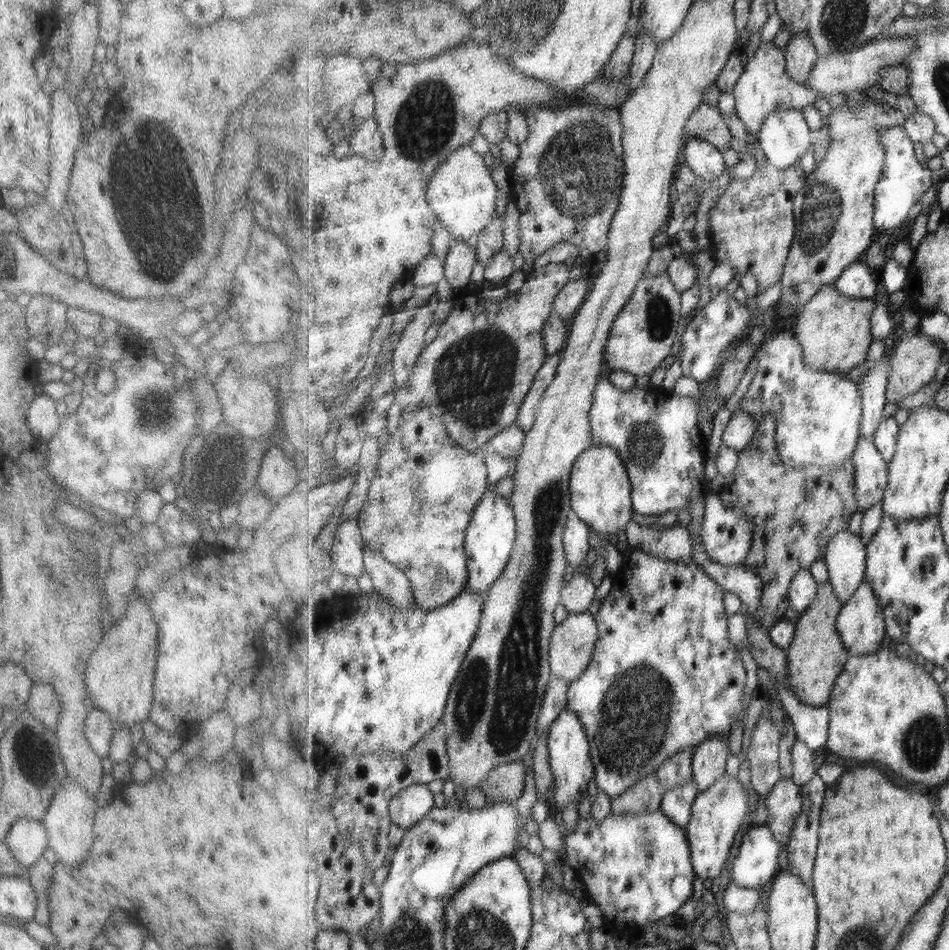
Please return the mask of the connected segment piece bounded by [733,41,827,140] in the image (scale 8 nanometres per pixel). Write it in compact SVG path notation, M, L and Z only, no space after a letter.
M772 41L763 42L754 58L749 59L745 67L745 72L740 76L740 80L737 81L733 93L736 98L736 114L738 115L738 118L743 122L747 132L754 135L758 140L761 129L764 128L765 119L768 116L771 116L778 110L791 110L792 108L795 110L802 110L802 108L805 108L806 106L815 104L819 98L827 98L827 96L823 96L806 88L805 85L795 82L788 75L785 49L779 49Z

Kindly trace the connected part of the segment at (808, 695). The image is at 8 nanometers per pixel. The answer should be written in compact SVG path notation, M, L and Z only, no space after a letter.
M830 582L819 585L817 596L811 606L799 615L796 622L795 638L786 649L789 659L789 685L795 689L799 701L813 707L825 707L831 700L833 690L845 664L850 660L848 648L845 648L836 624L843 604L837 598Z

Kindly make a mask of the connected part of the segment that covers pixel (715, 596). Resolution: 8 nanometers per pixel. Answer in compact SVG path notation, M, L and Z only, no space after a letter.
M635 550L629 554L629 560L623 562L623 576L621 570L613 575L612 589L609 596L604 598L601 610L596 614L600 628L600 637L596 645L593 661L589 669L581 676L579 681L571 682L568 693L568 707L577 714L585 733L589 736L591 754L595 763L596 786L603 790L611 800L621 797L652 772L656 772L662 764L680 752L697 748L707 739L713 737L728 737L733 728L735 719L743 720L745 716L745 680L747 672L743 666L741 655L737 646L733 644L728 633L728 611L724 603L724 588L715 582L705 570L696 563L683 563L681 561L667 560L658 556L651 556L644 550Z

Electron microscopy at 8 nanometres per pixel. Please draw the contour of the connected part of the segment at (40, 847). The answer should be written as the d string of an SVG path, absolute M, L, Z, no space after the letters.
M19 819L4 838L11 856L22 868L29 868L46 850L46 834L42 821Z

